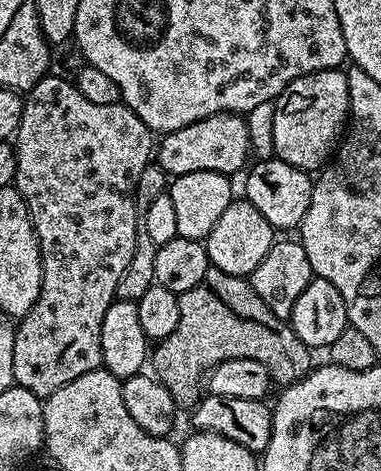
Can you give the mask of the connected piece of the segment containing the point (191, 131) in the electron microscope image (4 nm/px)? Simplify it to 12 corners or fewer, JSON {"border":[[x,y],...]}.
{"border":[[241,113],[162,134],[155,162],[169,177],[233,177],[250,162]]}

